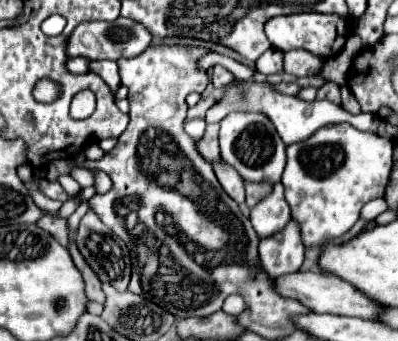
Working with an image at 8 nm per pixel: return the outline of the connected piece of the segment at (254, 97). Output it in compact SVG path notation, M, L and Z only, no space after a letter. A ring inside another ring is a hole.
M231 83L223 95L221 101L217 101L209 111L207 111L207 117L205 121L207 123L219 123L225 115L229 115L231 111L239 111L239 109L245 109L245 111L263 111L275 125L277 133L281 135L283 143L285 145L293 145L293 143L301 143L305 139L309 139L317 129L321 129L323 125L329 125L333 123L348 122L353 127L361 131L369 131L370 133L377 134L377 127L379 126L379 118L371 113L360 113L359 115L351 115L345 113L339 105L331 103L331 101L319 101L315 99L313 103L307 103L307 101L301 101L297 97L289 97L289 95L281 95L277 91L273 91L273 85L269 83Z

